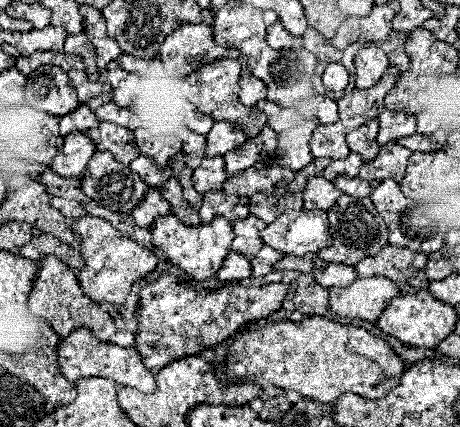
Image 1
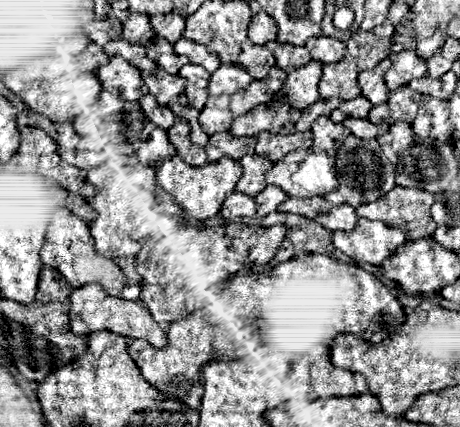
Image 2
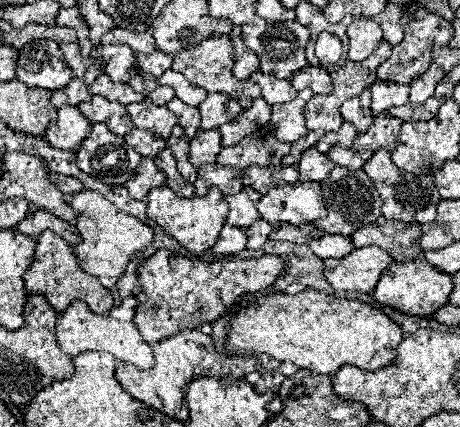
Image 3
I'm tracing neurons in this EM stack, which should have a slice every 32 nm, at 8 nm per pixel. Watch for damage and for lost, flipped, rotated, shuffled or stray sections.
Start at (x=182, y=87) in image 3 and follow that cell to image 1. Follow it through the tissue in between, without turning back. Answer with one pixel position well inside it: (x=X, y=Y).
(x=195, y=121)

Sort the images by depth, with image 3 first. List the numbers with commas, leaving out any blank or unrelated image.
3, 1, 2

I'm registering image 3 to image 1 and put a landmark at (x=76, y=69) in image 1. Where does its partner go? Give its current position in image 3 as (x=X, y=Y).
(x=69, y=44)

